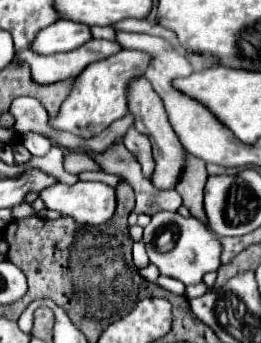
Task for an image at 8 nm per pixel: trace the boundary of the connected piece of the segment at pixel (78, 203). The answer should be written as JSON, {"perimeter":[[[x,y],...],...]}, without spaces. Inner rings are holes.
{"perimeter":[[[77,182],[73,186],[55,184],[39,192],[47,208],[73,216],[79,224],[103,224],[115,212],[115,190],[103,182]]]}

